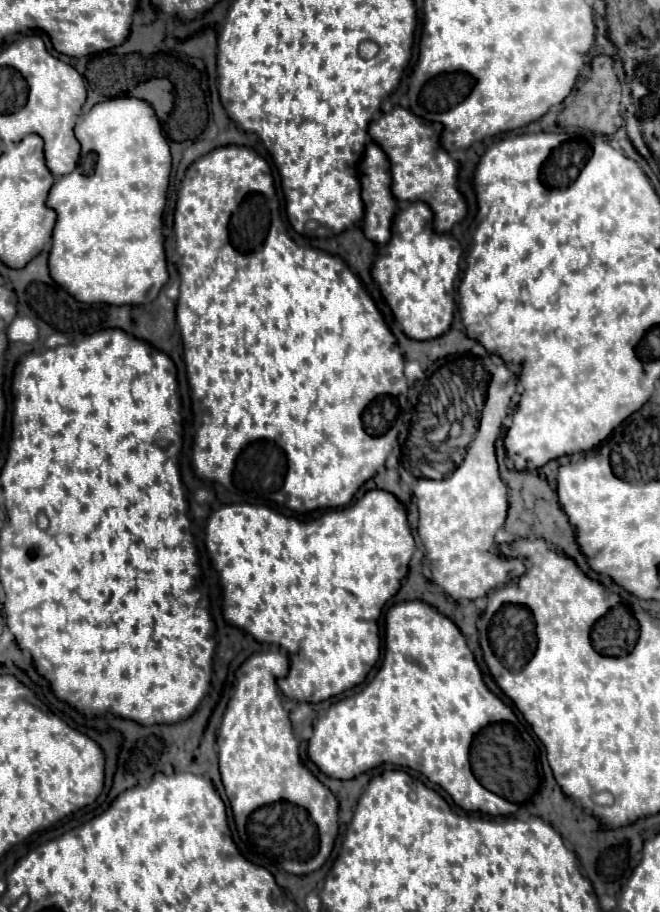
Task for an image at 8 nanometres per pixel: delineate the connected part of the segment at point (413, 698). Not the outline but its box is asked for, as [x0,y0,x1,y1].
[307,601,519,817]

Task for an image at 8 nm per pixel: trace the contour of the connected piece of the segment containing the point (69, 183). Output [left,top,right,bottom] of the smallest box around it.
[47,95,171,303]

